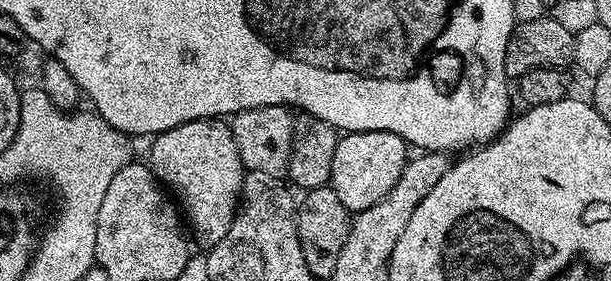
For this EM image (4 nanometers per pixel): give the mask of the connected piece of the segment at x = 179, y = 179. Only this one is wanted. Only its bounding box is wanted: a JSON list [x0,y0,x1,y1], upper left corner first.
[146,118,246,248]

